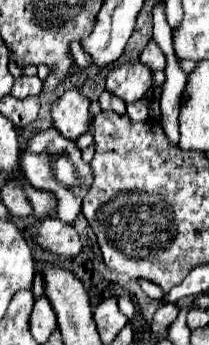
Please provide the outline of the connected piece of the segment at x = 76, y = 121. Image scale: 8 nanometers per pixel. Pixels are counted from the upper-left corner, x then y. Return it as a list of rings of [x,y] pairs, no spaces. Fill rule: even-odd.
[[[68,89],[62,97],[58,97],[52,105],[54,127],[66,139],[78,139],[90,129],[90,99],[84,97],[78,89]]]

